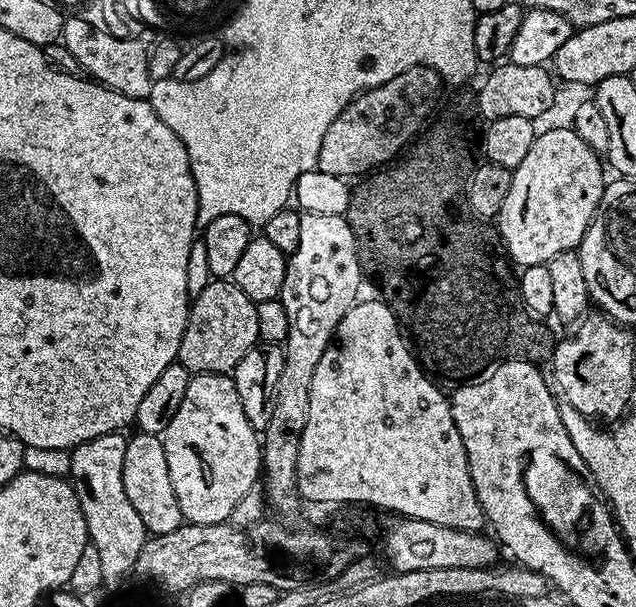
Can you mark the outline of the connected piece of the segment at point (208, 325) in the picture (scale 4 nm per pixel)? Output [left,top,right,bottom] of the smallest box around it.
[176,278,260,375]

